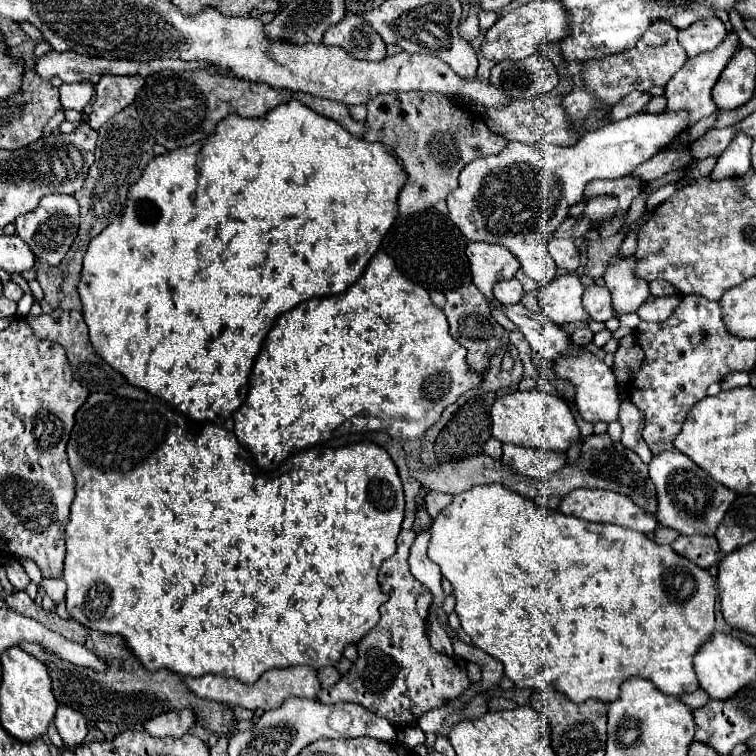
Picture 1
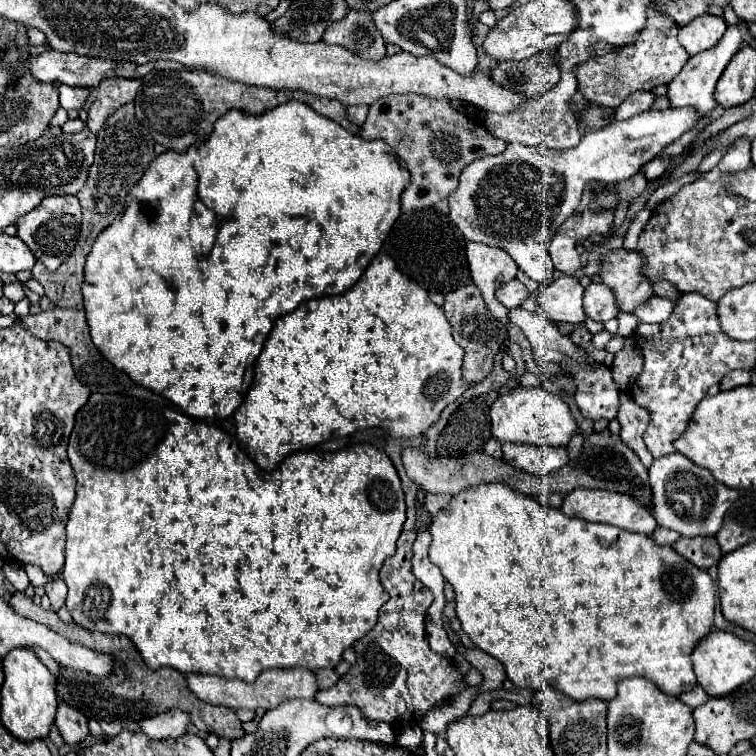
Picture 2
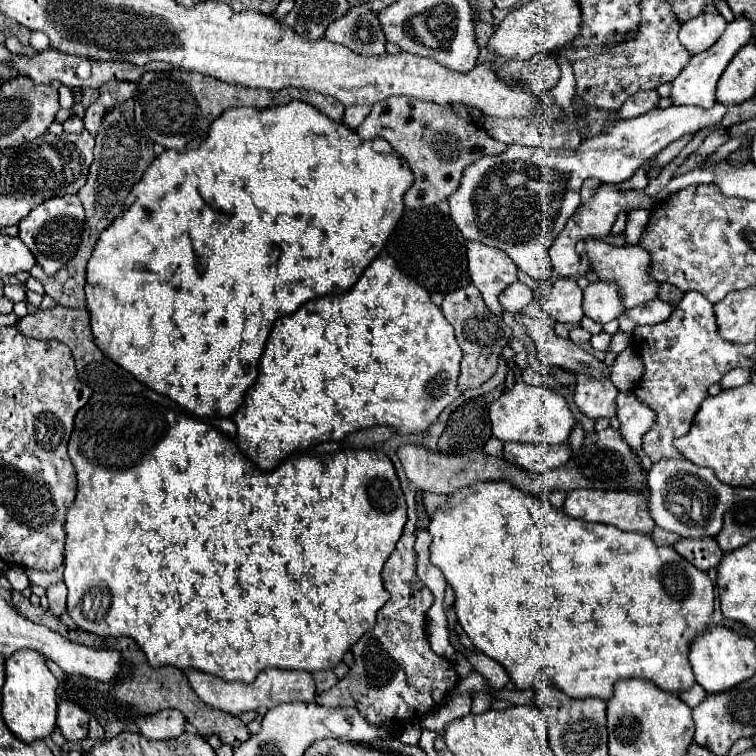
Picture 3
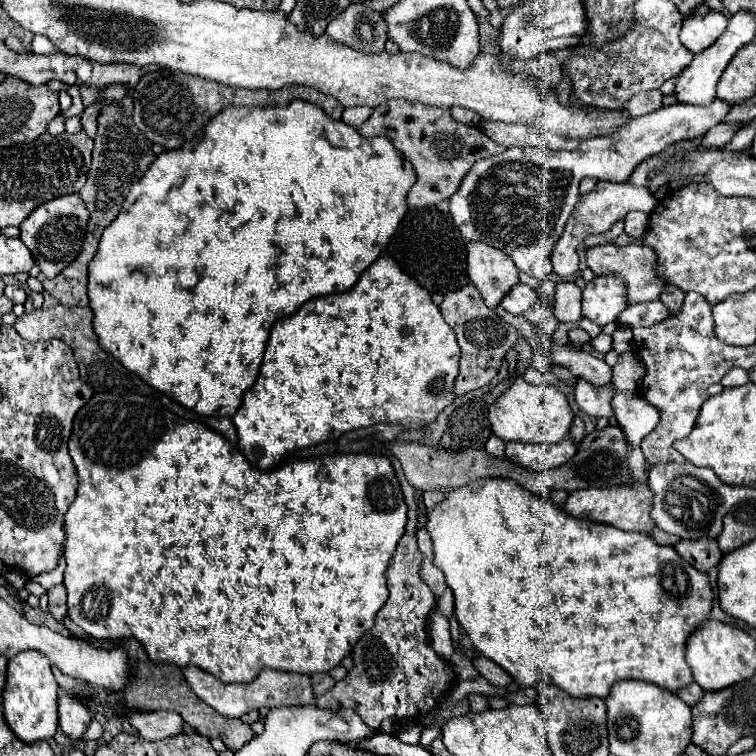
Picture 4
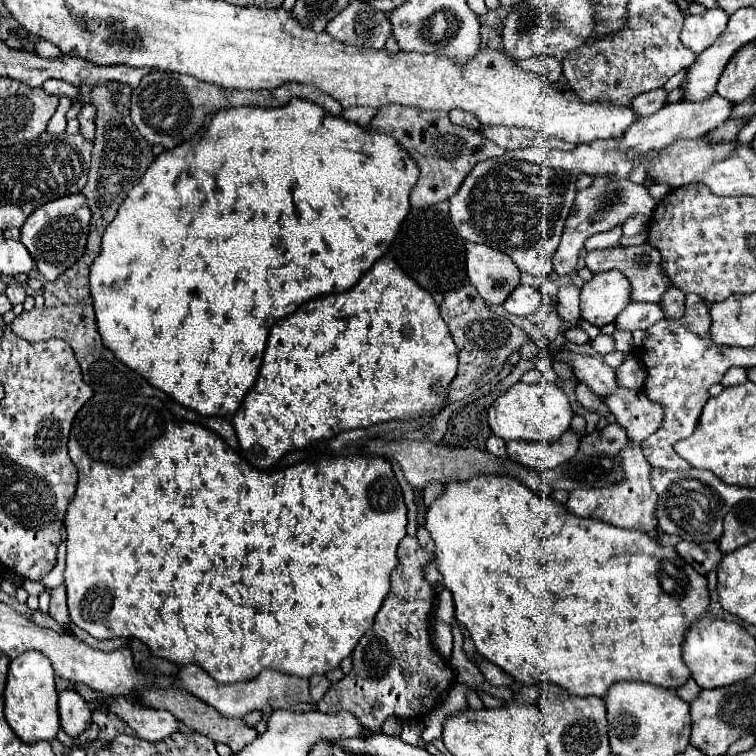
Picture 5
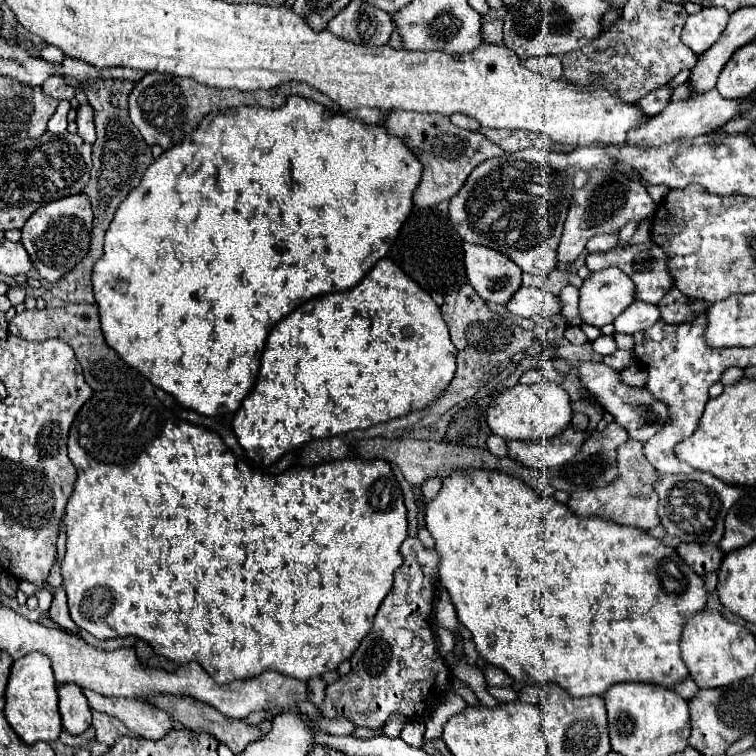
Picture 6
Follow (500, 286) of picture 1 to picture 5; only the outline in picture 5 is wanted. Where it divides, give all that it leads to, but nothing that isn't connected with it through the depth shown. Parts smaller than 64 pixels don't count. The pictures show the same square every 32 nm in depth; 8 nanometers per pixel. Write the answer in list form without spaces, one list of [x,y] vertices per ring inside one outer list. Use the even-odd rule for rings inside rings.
[[[518,286],[512,292],[512,296],[506,300],[504,308],[510,314],[516,314],[516,316],[530,316],[540,308],[546,308],[546,310],[552,312],[552,310],[556,310],[556,304],[540,288]]]

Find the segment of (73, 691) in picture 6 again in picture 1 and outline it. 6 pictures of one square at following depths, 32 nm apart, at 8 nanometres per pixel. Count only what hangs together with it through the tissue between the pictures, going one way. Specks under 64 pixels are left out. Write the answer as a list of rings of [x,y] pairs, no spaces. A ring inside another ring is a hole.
[[[62,704],[58,706],[54,724],[64,740],[66,746],[80,746],[88,734],[88,724],[84,720],[84,716],[80,716],[80,712],[72,710],[72,708],[64,708]]]

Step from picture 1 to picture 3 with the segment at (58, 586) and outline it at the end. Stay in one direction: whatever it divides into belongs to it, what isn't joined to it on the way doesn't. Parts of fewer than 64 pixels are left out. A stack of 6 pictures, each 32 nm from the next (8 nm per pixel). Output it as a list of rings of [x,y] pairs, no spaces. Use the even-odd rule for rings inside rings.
[[[64,582],[46,588],[46,596],[48,596],[48,602],[50,602],[52,614],[56,618],[60,618],[62,612],[66,610],[66,586],[64,586]]]

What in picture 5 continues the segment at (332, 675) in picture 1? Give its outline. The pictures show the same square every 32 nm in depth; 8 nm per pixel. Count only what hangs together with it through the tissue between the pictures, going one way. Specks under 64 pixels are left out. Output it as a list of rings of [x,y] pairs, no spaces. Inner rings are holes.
[[[312,676],[310,678],[310,698],[312,698],[314,704],[318,704],[322,700],[328,686],[330,686],[330,682],[324,676]]]

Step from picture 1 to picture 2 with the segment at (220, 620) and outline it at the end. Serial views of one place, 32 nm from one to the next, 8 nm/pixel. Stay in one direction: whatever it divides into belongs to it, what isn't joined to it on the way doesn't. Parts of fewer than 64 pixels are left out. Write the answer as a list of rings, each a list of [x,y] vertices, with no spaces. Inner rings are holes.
[[[92,394],[88,398],[88,402],[78,410],[76,414],[76,424],[74,430],[70,434],[70,442],[68,442],[68,458],[70,464],[74,468],[76,474],[76,500],[70,508],[68,514],[68,524],[66,524],[66,562],[64,562],[64,572],[62,578],[68,586],[68,600],[66,600],[66,608],[74,620],[74,624],[90,630],[90,632],[102,632],[102,634],[124,634],[128,636],[138,652],[142,654],[144,662],[148,664],[148,668],[156,670],[162,666],[172,666],[180,672],[200,672],[200,674],[214,674],[214,676],[222,676],[228,680],[242,680],[242,682],[254,682],[256,676],[262,670],[268,668],[308,668],[312,672],[320,670],[320,668],[334,668],[340,660],[342,660],[342,652],[346,648],[350,648],[356,640],[360,640],[366,632],[370,632],[378,620],[378,608],[382,608],[382,604],[388,600],[388,594],[384,592],[382,584],[380,584],[380,568],[384,564],[386,558],[390,558],[396,550],[396,540],[402,532],[402,524],[406,520],[406,504],[404,504],[404,492],[400,488],[400,478],[396,474],[396,468],[392,464],[392,460],[378,448],[370,446],[370,444],[360,444],[360,446],[352,446],[346,450],[338,450],[338,452],[320,452],[320,450],[304,450],[288,456],[288,462],[282,462],[274,472],[264,472],[260,468],[256,468],[256,464],[240,450],[236,438],[224,430],[220,424],[216,422],[208,422],[208,420],[196,420],[192,416],[188,416],[186,412],[180,412],[180,408],[176,408],[176,404],[172,404],[170,400],[164,400],[158,394],[150,394],[146,398],[134,398],[134,396],[114,396],[114,394]]]

